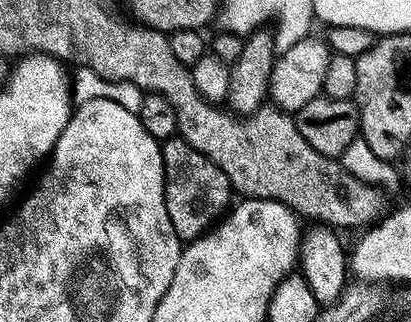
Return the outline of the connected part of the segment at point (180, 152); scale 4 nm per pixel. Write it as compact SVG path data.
M173 138L163 141L160 153L164 163L164 197L170 226L174 226L174 234L178 234L180 241L191 242L221 219L222 213L229 207L228 199L234 196L232 183L222 170L218 170L218 166L214 166L214 162L210 162L210 158L198 154L198 150L185 140Z

